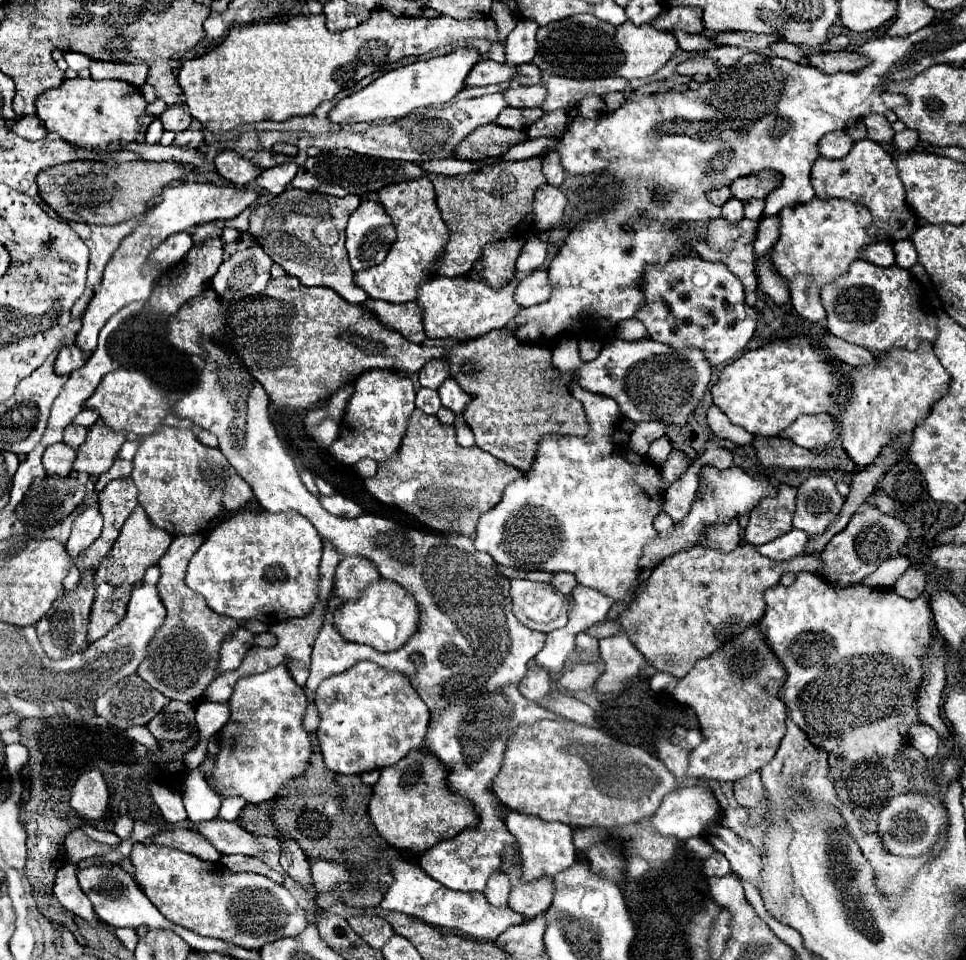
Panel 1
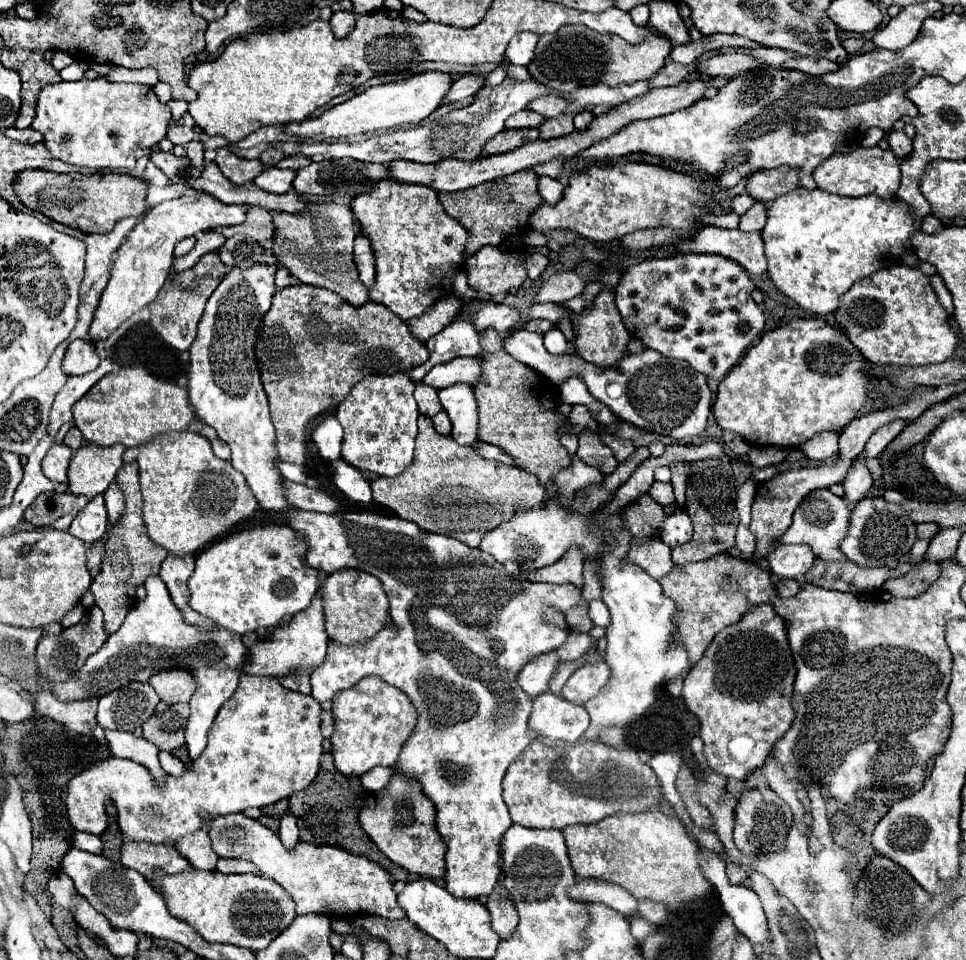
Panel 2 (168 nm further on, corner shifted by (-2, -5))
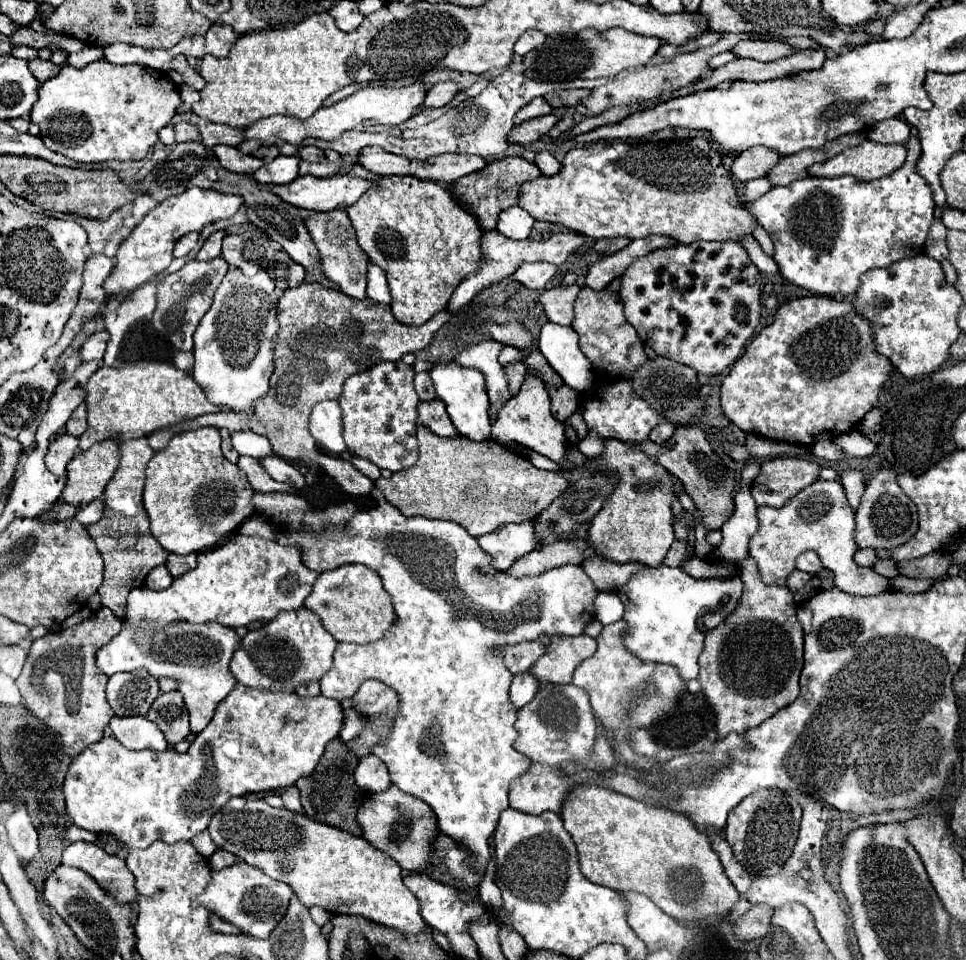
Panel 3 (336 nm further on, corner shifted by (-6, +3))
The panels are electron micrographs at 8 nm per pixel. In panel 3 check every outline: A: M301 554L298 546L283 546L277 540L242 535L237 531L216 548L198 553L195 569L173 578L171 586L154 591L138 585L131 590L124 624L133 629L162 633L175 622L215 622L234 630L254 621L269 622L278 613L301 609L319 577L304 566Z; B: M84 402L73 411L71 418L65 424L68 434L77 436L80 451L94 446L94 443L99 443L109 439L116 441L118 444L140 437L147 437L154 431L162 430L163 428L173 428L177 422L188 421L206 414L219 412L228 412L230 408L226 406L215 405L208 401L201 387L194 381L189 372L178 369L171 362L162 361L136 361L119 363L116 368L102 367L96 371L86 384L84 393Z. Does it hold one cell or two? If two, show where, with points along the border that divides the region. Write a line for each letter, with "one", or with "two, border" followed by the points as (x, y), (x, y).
A: one
B: two, border (84, 402), (87, 425), (78, 438)

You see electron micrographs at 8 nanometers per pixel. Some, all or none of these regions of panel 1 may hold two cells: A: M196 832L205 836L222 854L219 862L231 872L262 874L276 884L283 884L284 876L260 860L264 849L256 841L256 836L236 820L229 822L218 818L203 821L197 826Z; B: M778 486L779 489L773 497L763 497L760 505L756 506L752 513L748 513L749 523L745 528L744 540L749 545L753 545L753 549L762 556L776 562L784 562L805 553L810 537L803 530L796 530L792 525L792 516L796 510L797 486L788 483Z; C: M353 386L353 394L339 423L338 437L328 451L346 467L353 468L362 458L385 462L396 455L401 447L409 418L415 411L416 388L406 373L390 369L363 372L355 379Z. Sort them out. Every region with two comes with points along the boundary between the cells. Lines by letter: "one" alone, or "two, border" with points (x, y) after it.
A: two, border (222, 855), (240, 853), (259, 857)
B: two, border (792, 528), (771, 540), (753, 545)
C: one

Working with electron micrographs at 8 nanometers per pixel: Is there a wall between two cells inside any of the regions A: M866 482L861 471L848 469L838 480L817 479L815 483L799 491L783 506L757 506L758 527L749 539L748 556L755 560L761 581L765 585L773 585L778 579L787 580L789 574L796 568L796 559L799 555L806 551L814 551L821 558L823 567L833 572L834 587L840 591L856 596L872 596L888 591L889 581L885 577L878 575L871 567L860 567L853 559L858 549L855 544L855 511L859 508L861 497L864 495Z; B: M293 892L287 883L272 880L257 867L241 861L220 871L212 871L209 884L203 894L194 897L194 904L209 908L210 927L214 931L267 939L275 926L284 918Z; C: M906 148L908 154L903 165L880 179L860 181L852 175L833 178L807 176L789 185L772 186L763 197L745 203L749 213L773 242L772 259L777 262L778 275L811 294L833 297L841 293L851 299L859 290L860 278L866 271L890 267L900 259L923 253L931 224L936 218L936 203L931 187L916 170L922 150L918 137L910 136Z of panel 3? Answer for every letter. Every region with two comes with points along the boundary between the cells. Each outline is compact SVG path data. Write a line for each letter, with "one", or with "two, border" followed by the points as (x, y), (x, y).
A: two, border (840, 479), (847, 502), (855, 510)
B: two, border (211, 913), (214, 911), (223, 919), (235, 924), (242, 933)
C: one

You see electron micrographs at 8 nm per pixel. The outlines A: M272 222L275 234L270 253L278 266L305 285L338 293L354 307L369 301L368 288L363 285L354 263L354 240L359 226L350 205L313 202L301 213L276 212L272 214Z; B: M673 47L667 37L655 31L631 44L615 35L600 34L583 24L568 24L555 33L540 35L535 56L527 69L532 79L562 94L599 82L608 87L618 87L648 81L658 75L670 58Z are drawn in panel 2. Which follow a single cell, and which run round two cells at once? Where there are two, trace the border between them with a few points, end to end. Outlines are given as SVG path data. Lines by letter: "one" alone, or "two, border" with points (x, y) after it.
A: one
B: one

